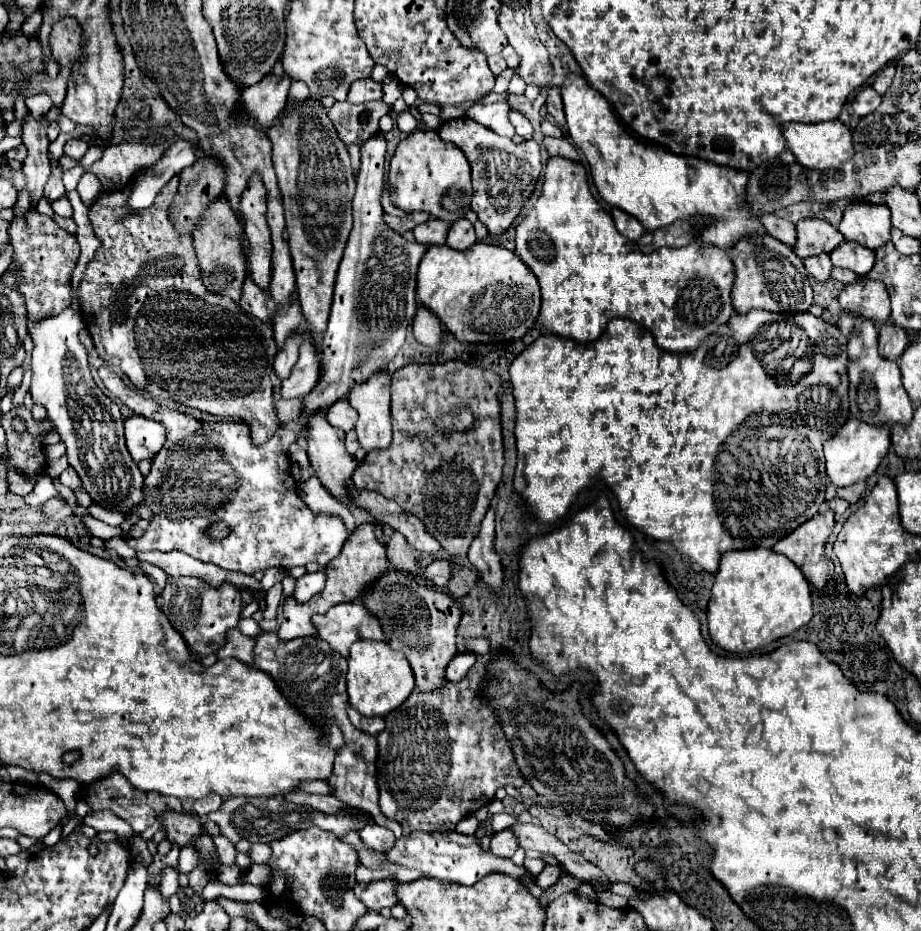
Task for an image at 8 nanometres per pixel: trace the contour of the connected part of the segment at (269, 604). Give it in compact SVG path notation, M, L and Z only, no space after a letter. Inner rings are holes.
M276 583L274 587L270 587L270 589L266 591L266 597L264 597L264 601L266 601L264 617L266 617L266 619L274 619L274 617L276 617L280 597L282 597L282 583Z

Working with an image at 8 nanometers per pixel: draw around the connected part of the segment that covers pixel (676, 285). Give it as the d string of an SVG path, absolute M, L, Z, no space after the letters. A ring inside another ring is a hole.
M564 157L548 159L542 195L516 227L516 255L530 267L540 283L542 307L538 321L544 331L570 337L576 343L596 341L612 319L626 317L650 329L660 349L686 355L698 349L734 315L730 297L734 265L726 253L698 253L698 245L694 243L680 249L662 247L650 255L638 253L632 249L632 243L614 229L612 217L592 197L584 167Z

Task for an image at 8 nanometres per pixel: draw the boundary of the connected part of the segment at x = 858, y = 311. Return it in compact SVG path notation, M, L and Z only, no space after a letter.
M858 279L840 291L838 301L846 313L862 319L886 323L890 317L890 297L880 281Z

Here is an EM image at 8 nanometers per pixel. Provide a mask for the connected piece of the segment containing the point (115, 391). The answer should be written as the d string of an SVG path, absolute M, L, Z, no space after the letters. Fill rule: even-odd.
M100 367L100 379L104 387L110 389L114 397L118 397L128 409L132 409L136 415L150 417L154 421L160 421L166 427L166 443L164 447L154 455L152 469L144 477L142 491L146 495L144 505L148 505L154 513L150 519L150 527L146 533L138 539L126 537L124 541L136 549L136 551L184 551L204 563L220 565L228 571L238 571L252 575L256 569L270 569L270 567L282 567L292 569L296 565L306 565L310 561L320 563L326 567L338 553L342 551L342 545L348 537L348 531L338 517L322 517L314 515L298 497L296 493L296 481L290 475L290 457L288 447L296 441L296 431L286 429L280 425L276 433L264 443L264 445L252 445L250 437L250 425L244 421L218 421L218 423L204 423L194 419L188 413L180 413L176 409L168 409L158 405L154 399L146 399L134 389L126 387L122 379L112 373L108 367ZM214 523L226 523L230 527L230 533L224 539L210 541L206 537L206 531Z

